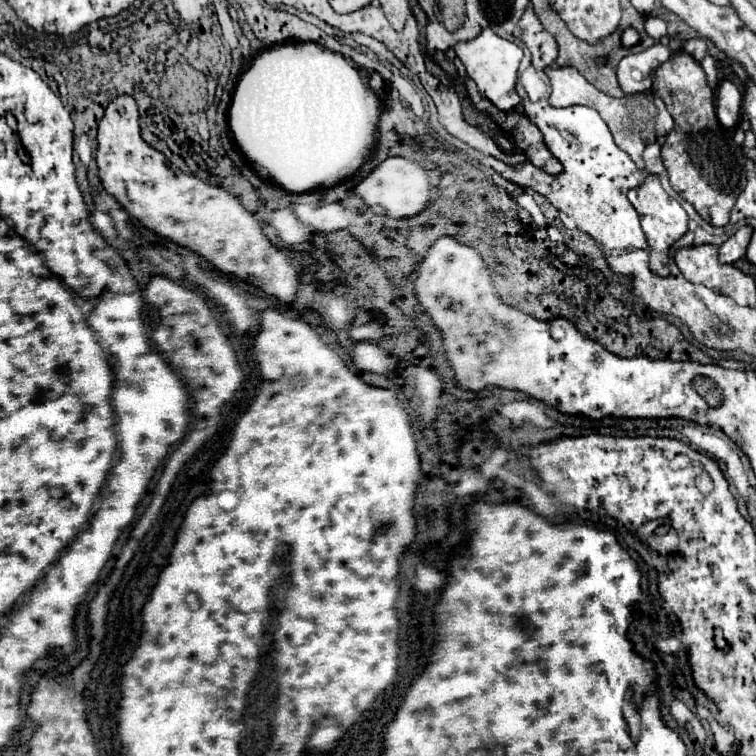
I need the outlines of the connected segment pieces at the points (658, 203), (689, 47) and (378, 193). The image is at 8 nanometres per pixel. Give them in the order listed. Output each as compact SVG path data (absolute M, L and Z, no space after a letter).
M648 176L642 186L630 190L628 200L636 208L636 212L640 214L640 220L642 220L642 230L644 230L648 246L650 246L650 270L658 276L668 276L670 274L668 272L668 260L670 260L668 250L676 240L680 240L688 232L686 210L666 194L658 176Z
M694 38L694 40L688 40L684 44L684 52L688 52L692 58L696 58L700 62L706 56L708 48L706 48L706 42L702 38Z
M390 156L384 162L380 162L356 188L354 192L376 212L382 216L390 216L390 218L406 218L406 216L414 216L420 210L426 208L428 200L430 200L430 180L428 180L428 172L402 156Z

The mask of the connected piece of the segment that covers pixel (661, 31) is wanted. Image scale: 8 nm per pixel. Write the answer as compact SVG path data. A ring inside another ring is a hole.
M654 14L646 16L646 34L658 42L662 36L666 36L666 22Z

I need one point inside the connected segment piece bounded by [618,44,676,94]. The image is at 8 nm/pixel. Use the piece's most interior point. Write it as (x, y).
(635, 71)

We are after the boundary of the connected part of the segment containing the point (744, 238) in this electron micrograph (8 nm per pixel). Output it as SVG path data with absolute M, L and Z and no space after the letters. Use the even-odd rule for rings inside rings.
M742 226L736 234L732 234L718 250L720 250L720 264L734 264L736 260L744 258L748 242L752 236L750 226Z

